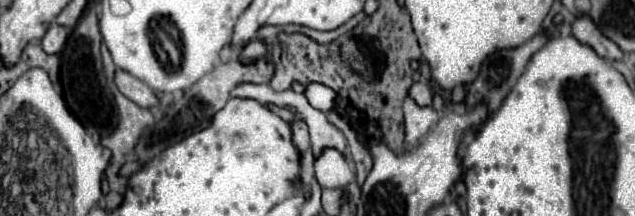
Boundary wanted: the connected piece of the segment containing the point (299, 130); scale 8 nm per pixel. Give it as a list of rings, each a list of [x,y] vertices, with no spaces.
[[[300,118],[292,122],[292,142],[300,152],[308,150],[308,128],[306,128],[306,122],[302,122]]]

